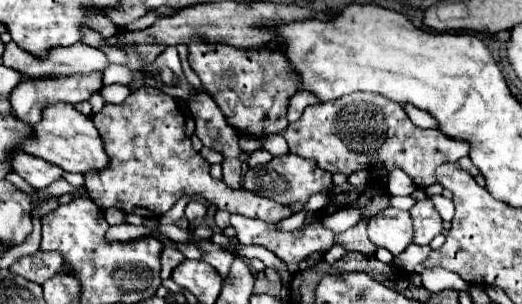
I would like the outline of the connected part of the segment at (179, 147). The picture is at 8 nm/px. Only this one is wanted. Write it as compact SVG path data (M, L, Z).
M140 87L132 91L120 105L104 105L102 111L94 115L94 127L102 135L110 165L102 169L102 173L84 175L84 189L88 197L100 209L116 207L144 219L158 219L184 195L202 195L218 210L270 223L280 223L296 213L292 207L258 197L246 189L234 191L224 181L212 179L210 163L196 153L190 139L184 137L184 121L186 115L178 107L176 99L154 87Z

